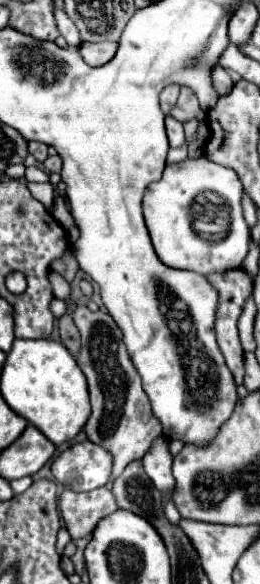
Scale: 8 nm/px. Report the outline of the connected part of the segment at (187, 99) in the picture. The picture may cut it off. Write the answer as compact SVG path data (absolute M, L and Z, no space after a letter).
M181 88L181 96L177 106L171 110L173 118L177 118L179 122L187 122L187 120L197 120L197 122L205 122L205 114L199 108L197 98L193 96L193 92L189 88Z

